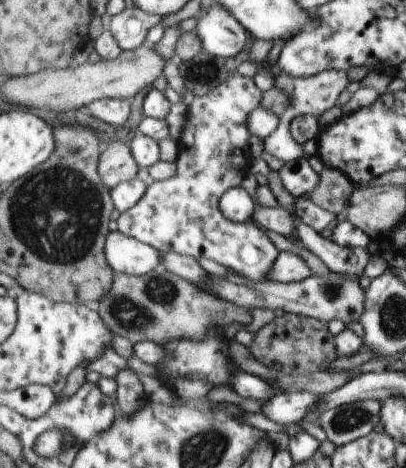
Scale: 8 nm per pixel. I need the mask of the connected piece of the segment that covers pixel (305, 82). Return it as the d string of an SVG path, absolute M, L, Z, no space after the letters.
M274 64L274 66L271 66L268 70L270 70L271 76L275 80L275 87L284 90L291 100L291 106L286 111L290 116L296 117L299 115L314 115L320 118L328 110L337 106L339 102L338 98L342 96L342 92L347 90L346 88L353 82L350 80L350 76L348 76L348 71L344 70L325 71L308 78L294 78L294 76L282 72L282 68L277 64Z

